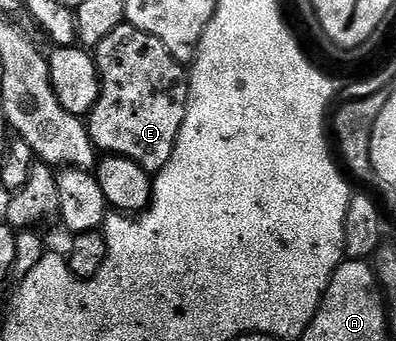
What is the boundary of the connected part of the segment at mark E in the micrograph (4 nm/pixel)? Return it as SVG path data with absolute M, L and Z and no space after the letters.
M123 23L103 39L103 43L95 46L97 73L101 76L101 98L87 118L89 138L93 146L102 154L114 157L126 157L139 167L143 167L150 175L156 175L171 159L175 151L175 143L179 139L179 131L183 127L183 119L189 106L189 73L186 66L155 39L155 35L147 35L147 31L139 31L139 27Z

